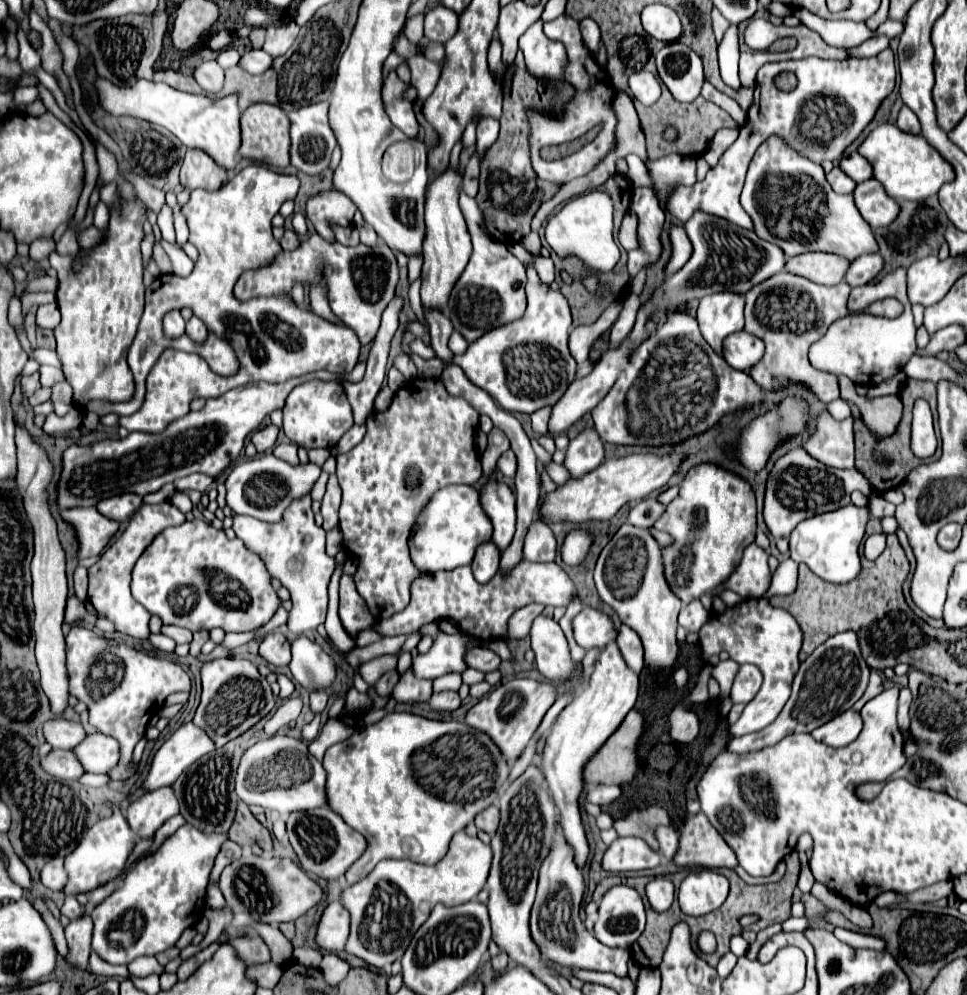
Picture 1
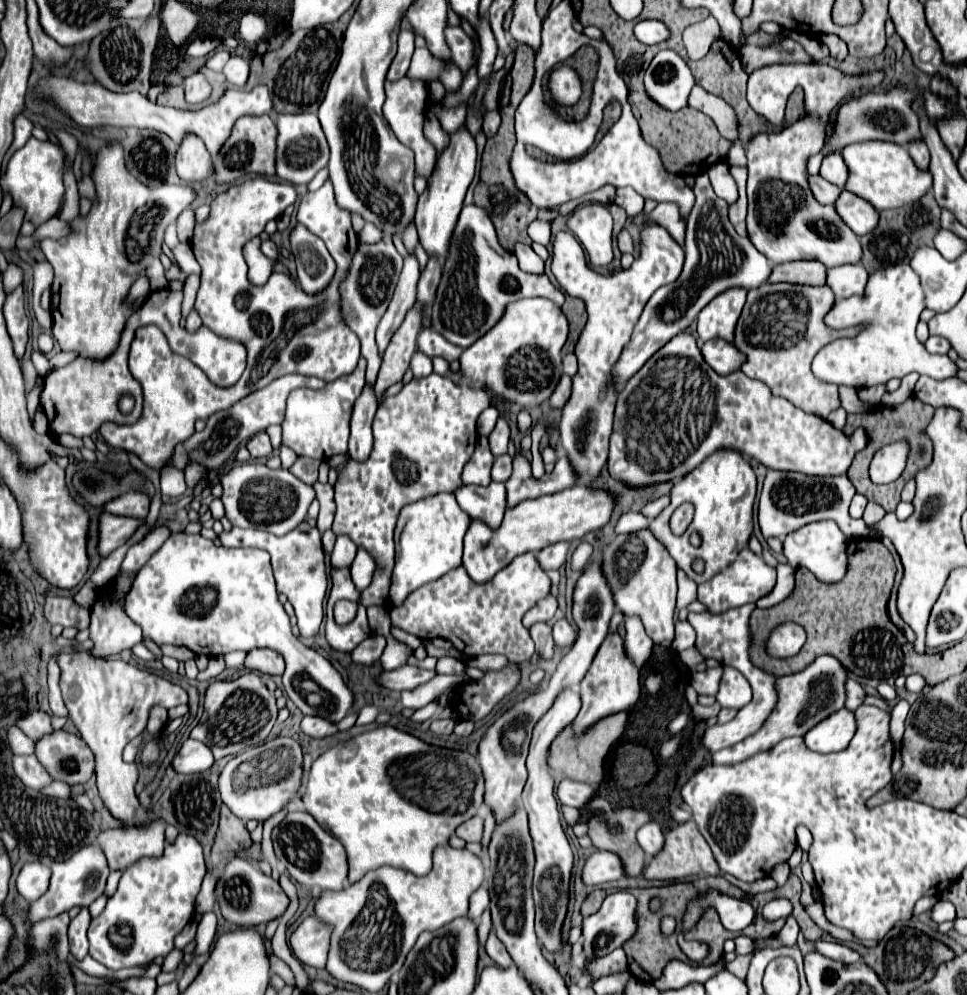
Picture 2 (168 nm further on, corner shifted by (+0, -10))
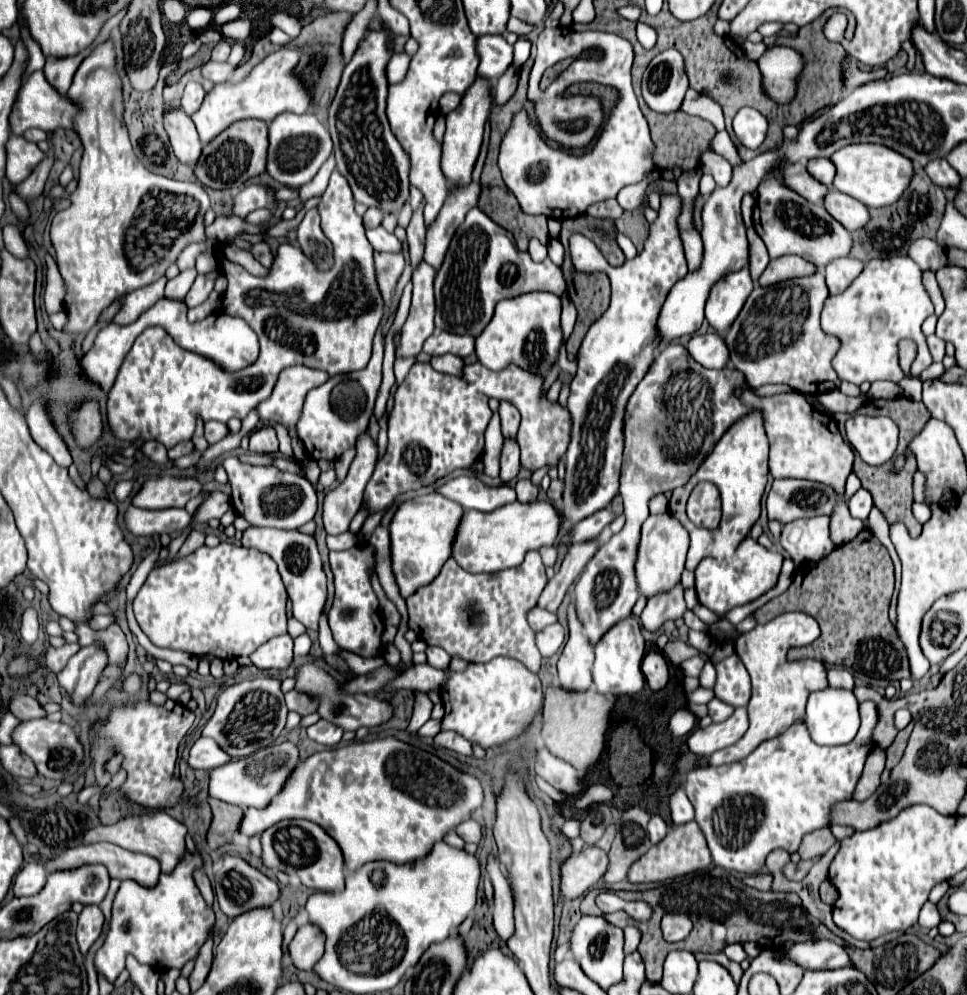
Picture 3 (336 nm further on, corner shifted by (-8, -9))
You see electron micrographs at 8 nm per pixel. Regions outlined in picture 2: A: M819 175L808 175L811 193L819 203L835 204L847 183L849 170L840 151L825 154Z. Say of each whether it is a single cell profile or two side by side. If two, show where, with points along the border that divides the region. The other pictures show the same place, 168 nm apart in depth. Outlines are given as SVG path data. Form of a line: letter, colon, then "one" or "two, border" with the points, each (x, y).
A: two, border (819, 175), (831, 183), (843, 188)

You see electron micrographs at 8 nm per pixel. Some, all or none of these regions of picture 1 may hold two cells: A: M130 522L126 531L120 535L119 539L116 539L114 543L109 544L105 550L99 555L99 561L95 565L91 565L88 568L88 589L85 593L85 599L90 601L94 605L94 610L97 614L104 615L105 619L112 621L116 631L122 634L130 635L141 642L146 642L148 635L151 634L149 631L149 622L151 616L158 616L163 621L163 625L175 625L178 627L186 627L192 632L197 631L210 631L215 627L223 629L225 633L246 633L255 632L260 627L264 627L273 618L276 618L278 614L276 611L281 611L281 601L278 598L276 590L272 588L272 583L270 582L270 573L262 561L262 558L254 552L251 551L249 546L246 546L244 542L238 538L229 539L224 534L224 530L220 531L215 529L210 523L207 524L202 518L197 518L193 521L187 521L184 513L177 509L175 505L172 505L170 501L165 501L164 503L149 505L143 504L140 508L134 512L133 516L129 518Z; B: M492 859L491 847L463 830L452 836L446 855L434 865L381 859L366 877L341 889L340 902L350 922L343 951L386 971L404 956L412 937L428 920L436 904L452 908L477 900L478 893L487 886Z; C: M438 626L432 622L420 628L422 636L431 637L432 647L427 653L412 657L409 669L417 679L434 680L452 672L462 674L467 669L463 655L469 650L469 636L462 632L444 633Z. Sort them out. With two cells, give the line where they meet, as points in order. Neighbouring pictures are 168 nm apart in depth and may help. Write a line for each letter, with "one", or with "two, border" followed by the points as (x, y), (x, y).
A: two, border (186, 521), (164, 528), (141, 553), (131, 570), (130, 592), (151, 615)
B: one
C: one

